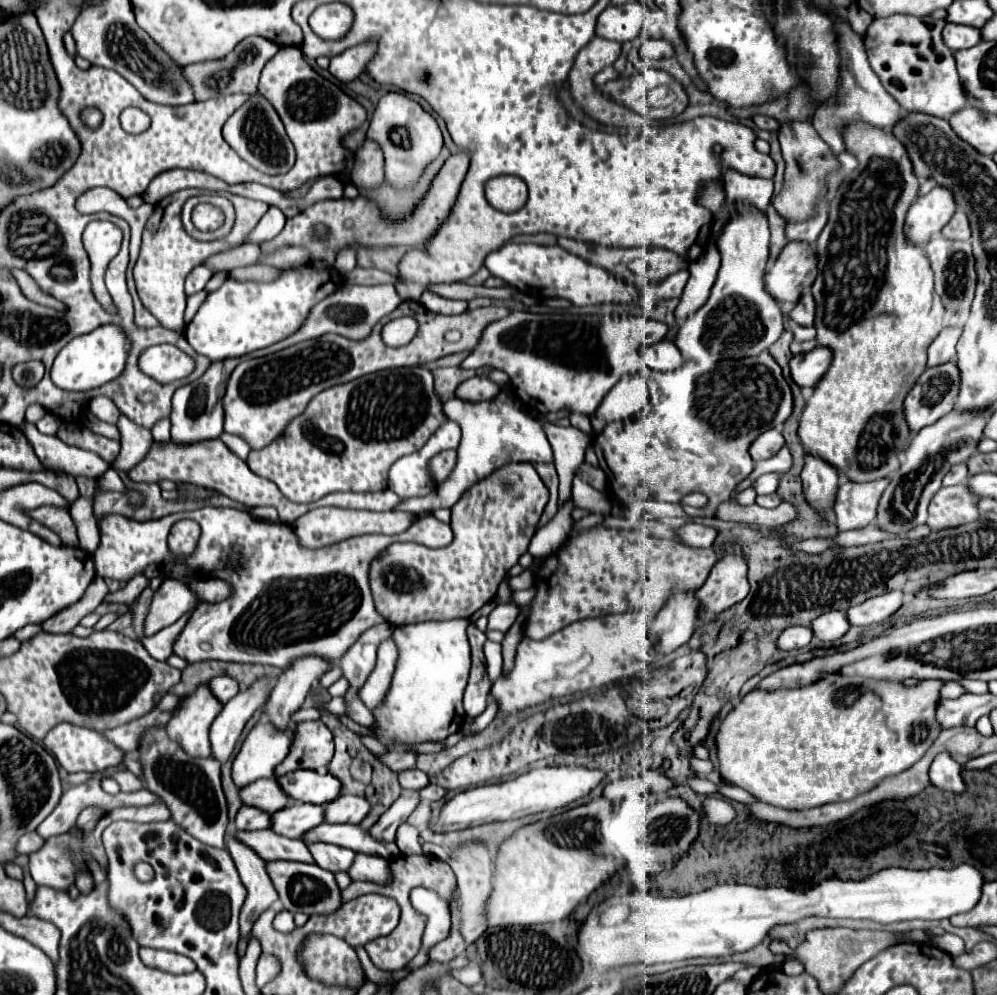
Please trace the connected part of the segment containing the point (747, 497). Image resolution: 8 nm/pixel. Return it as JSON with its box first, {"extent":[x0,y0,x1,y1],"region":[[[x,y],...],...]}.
{"extent":[731,488,757,506],"region":[[[747,488],[741,494],[733,494],[731,496],[731,502],[737,504],[737,506],[753,506],[755,504],[755,496],[757,496],[755,490],[753,488]]]}

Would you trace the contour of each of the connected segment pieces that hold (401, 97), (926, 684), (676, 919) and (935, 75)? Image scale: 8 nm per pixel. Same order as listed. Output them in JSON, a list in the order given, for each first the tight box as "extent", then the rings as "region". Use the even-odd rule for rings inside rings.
[{"extent":[367,91,443,180],"region":[[[393,91],[377,102],[367,138],[377,142],[383,150],[387,180],[415,178],[427,164],[431,164],[439,156],[443,148],[443,134],[435,118],[427,114],[415,100],[409,100],[407,95]]]},{"extent":[717,674,945,810],"region":[[[825,674],[823,678],[819,678],[817,682],[811,682],[811,686],[801,686],[801,688],[793,688],[793,690],[753,690],[749,692],[735,708],[733,712],[729,712],[729,716],[721,722],[721,728],[719,728],[719,734],[717,734],[717,748],[719,748],[719,760],[721,760],[721,766],[719,766],[719,774],[727,780],[731,780],[735,786],[751,792],[753,796],[757,796],[761,802],[767,802],[767,804],[773,804],[773,806],[779,806],[779,808],[789,808],[789,810],[807,810],[807,808],[815,808],[815,806],[823,806],[823,804],[829,804],[829,802],[841,802],[841,800],[851,800],[855,798],[857,794],[863,794],[865,790],[873,790],[873,786],[877,786],[883,778],[887,776],[893,776],[893,774],[899,774],[901,770],[907,770],[909,766],[913,766],[913,762],[919,762],[919,758],[925,754],[925,750],[929,750],[929,746],[937,740],[937,736],[941,734],[941,726],[937,726],[937,702],[941,700],[939,692],[941,692],[941,684],[945,684],[943,680],[917,680],[915,686],[905,686],[903,680],[901,682],[873,682],[869,678],[849,678],[849,676],[843,676],[843,674]]]},{"extent":[577,864,981,968],"region":[[[961,864],[953,870],[907,870],[907,868],[885,868],[865,880],[827,880],[809,892],[795,892],[789,888],[755,888],[747,884],[717,884],[709,890],[681,896],[681,898],[661,898],[643,892],[631,892],[625,896],[607,898],[599,904],[593,914],[585,920],[579,932],[577,954],[591,966],[615,968],[623,964],[659,964],[659,962],[679,962],[689,958],[719,958],[731,956],[755,948],[779,924],[793,924],[809,916],[825,918],[853,918],[853,920],[873,920],[879,924],[893,924],[903,920],[941,920],[953,914],[969,912],[981,898],[981,874],[969,866]]]},{"extent":[865,14,967,120],"region":[[[895,14],[889,18],[877,18],[867,30],[865,48],[873,72],[903,110],[923,112],[947,120],[949,114],[963,110],[967,102],[965,90],[961,90],[961,80],[955,70],[953,52],[941,38],[945,24],[945,20],[935,20],[931,16],[915,18]]]}]

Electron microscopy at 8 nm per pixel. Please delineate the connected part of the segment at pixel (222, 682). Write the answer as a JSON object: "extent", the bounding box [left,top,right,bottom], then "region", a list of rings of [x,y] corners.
{"extent":[209,676,239,704],"region":[[[217,676],[217,678],[213,678],[213,680],[209,682],[209,688],[211,688],[213,696],[215,696],[221,704],[225,704],[227,700],[231,700],[231,698],[239,692],[237,682],[235,682],[233,678],[229,678],[229,676]]]}

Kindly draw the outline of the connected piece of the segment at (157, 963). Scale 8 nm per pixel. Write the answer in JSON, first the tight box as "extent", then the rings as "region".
{"extent":[139,948,195,974],"region":[[[141,948],[139,950],[141,960],[151,966],[151,968],[159,968],[163,972],[171,972],[171,974],[189,974],[195,970],[195,964],[177,952],[165,952],[165,950],[155,950],[155,948]]]}

